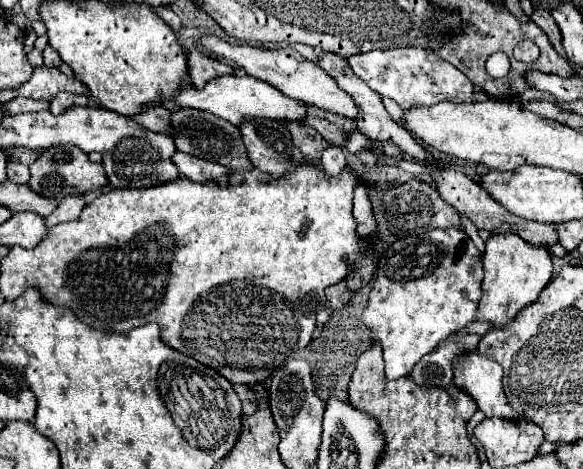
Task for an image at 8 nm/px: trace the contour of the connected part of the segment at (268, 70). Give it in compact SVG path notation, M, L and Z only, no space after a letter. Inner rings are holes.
M207 35L199 39L199 45L203 49L207 49L209 53L213 53L217 59L227 59L233 61L237 67L245 69L247 75L257 77L269 85L273 85L275 89L279 89L283 95L305 101L309 105L315 105L323 111L331 111L337 115L345 115L349 119L357 117L357 105L353 105L353 99L347 97L345 91L341 91L337 87L337 83L333 81L333 77L329 77L323 69L315 69L319 65L307 61L305 57L301 57L293 47L283 47L283 49L261 49L261 47L251 47L251 45L237 45L237 43L229 43L223 41L215 35Z

